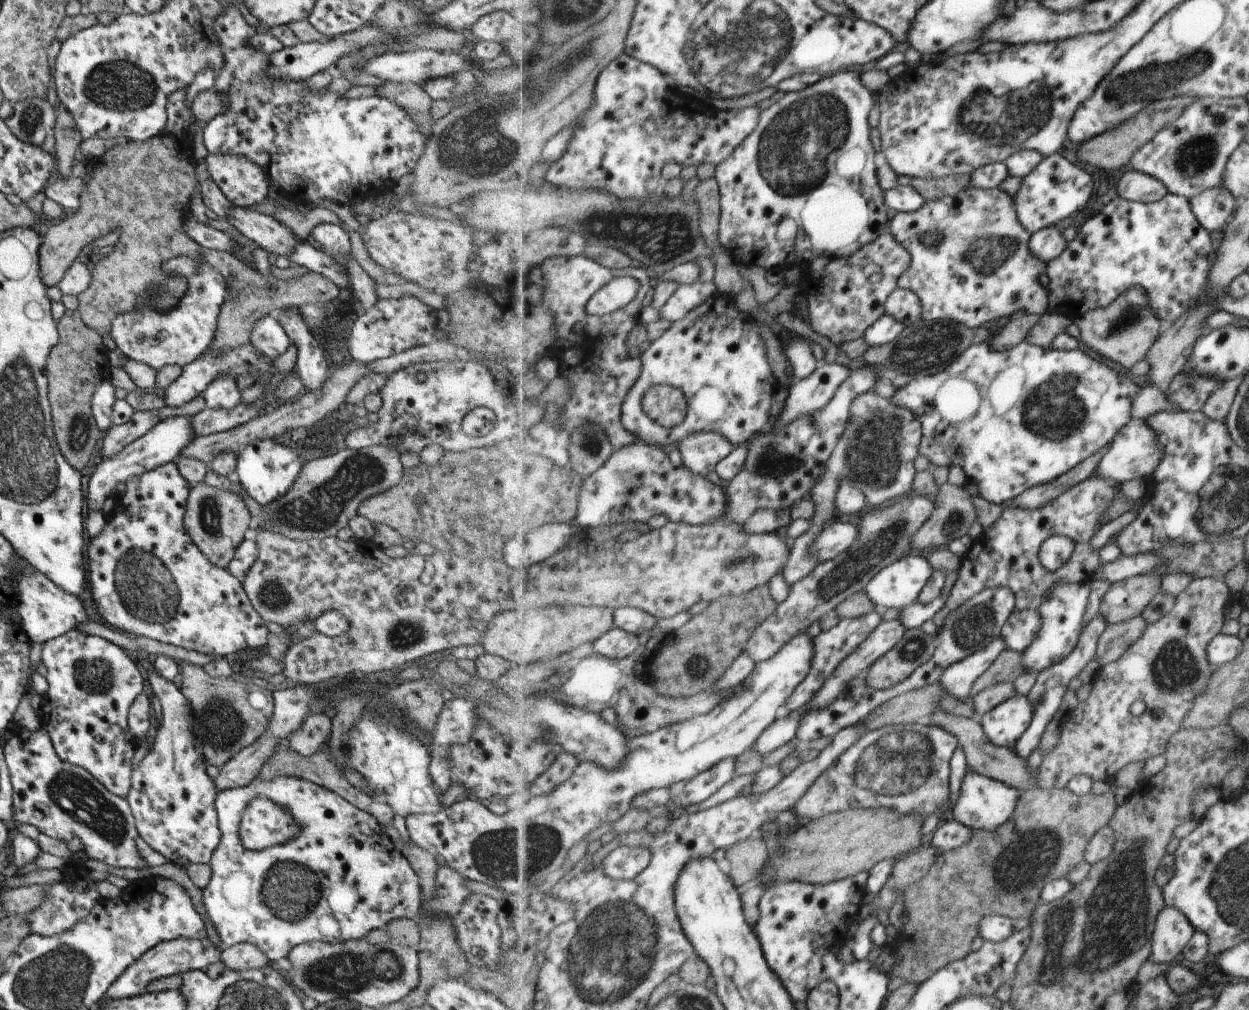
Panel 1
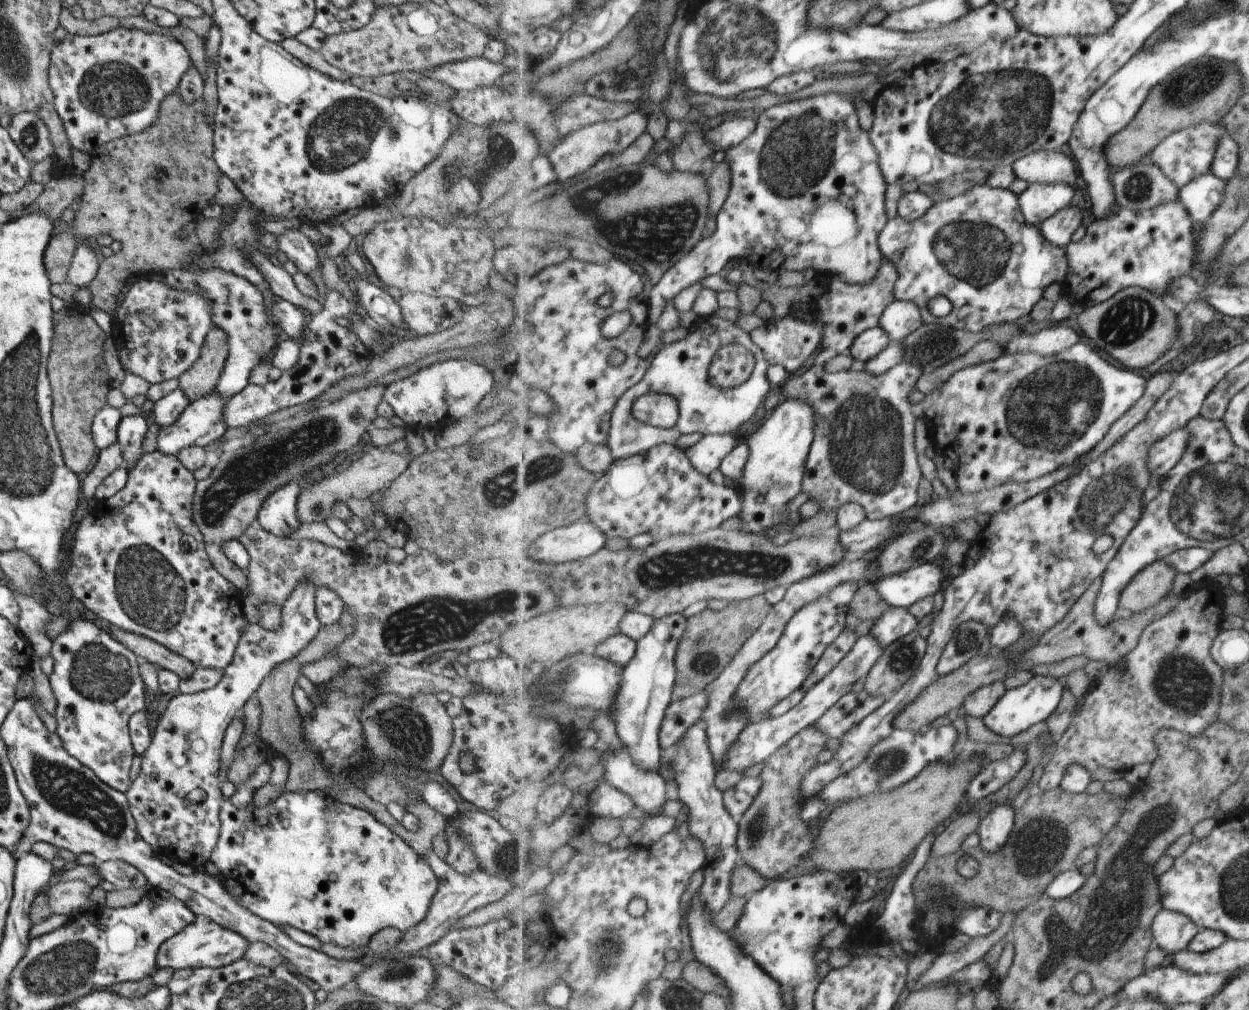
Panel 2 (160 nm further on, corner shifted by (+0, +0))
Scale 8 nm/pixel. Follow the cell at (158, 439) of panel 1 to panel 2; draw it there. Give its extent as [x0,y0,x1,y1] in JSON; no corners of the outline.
[156,391,227,455]

